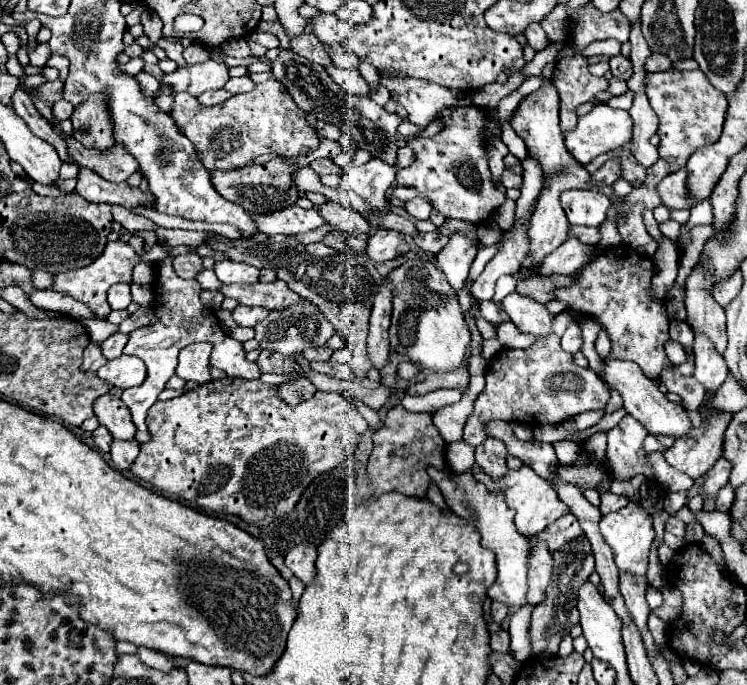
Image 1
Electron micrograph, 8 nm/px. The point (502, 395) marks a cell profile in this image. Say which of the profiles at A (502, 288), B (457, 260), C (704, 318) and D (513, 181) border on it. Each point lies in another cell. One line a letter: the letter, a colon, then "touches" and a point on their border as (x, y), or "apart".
A: apart
B: apart
C: apart
D: apart

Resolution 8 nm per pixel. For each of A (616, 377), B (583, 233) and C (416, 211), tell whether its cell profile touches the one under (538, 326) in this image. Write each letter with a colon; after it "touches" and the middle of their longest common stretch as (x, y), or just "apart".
A: apart
B: apart
C: apart

